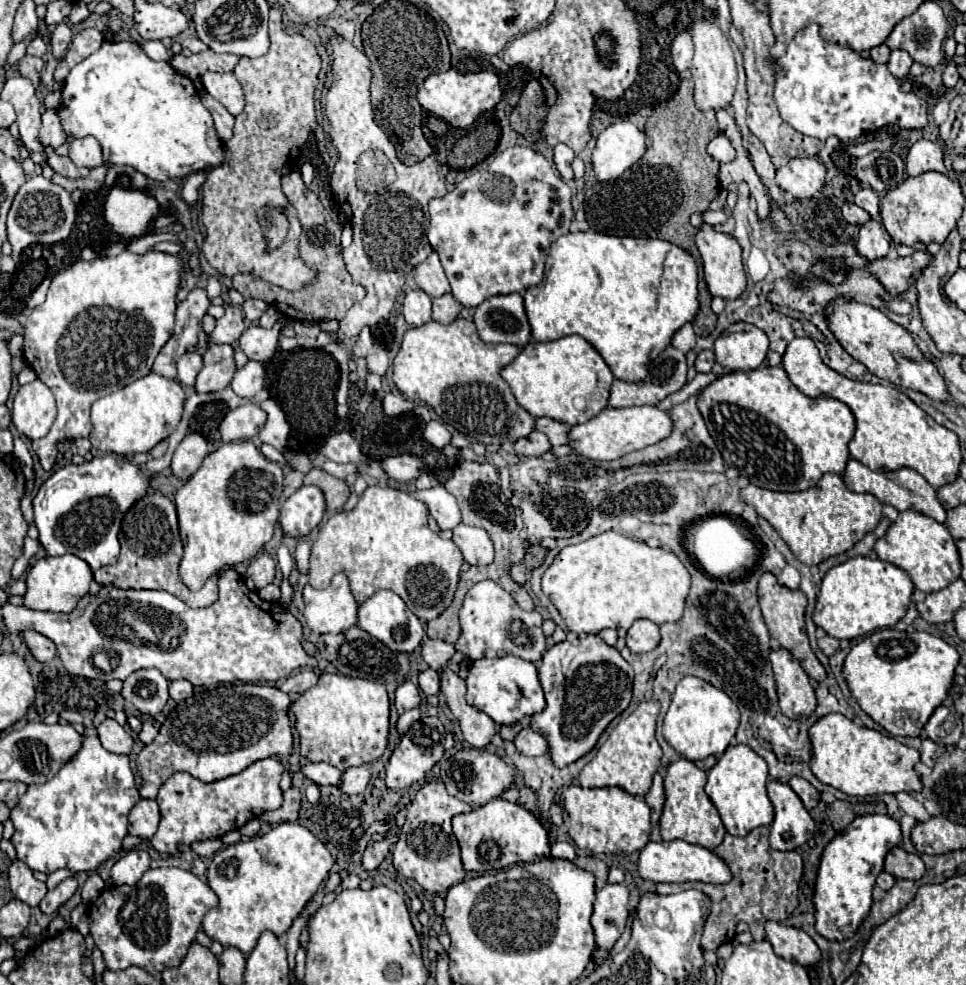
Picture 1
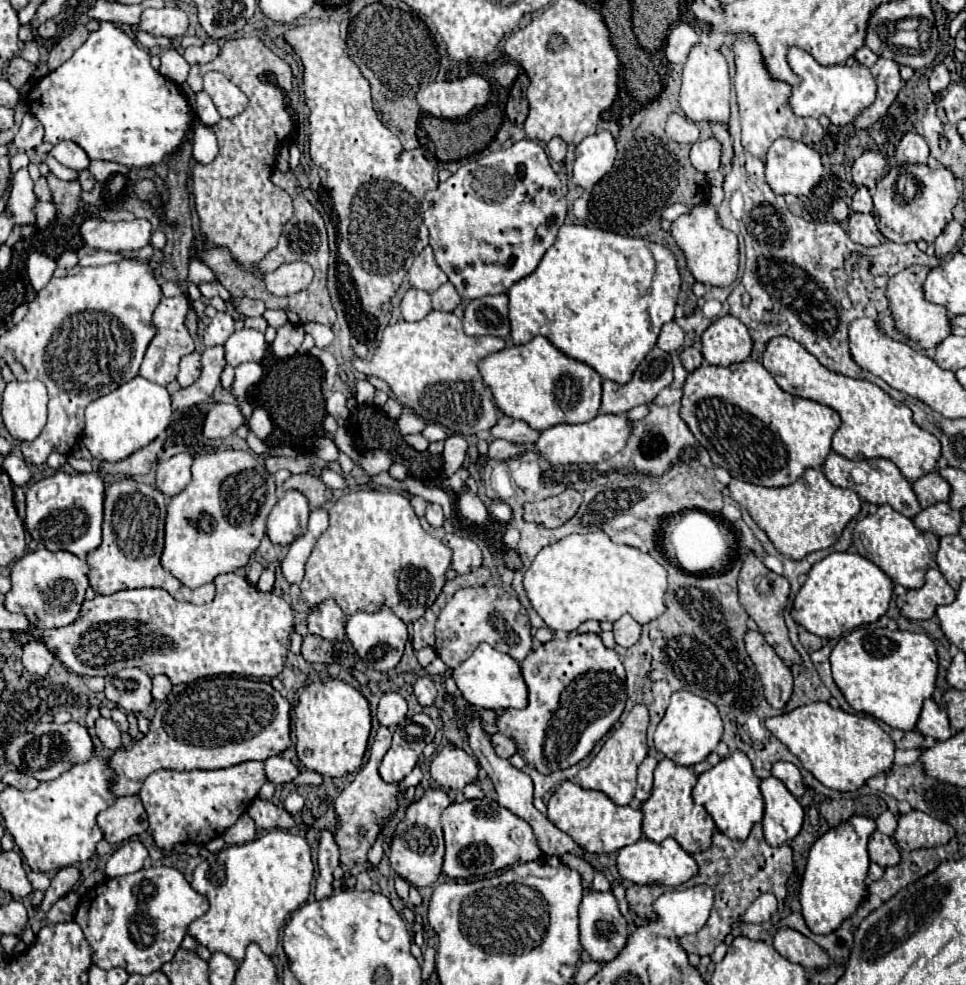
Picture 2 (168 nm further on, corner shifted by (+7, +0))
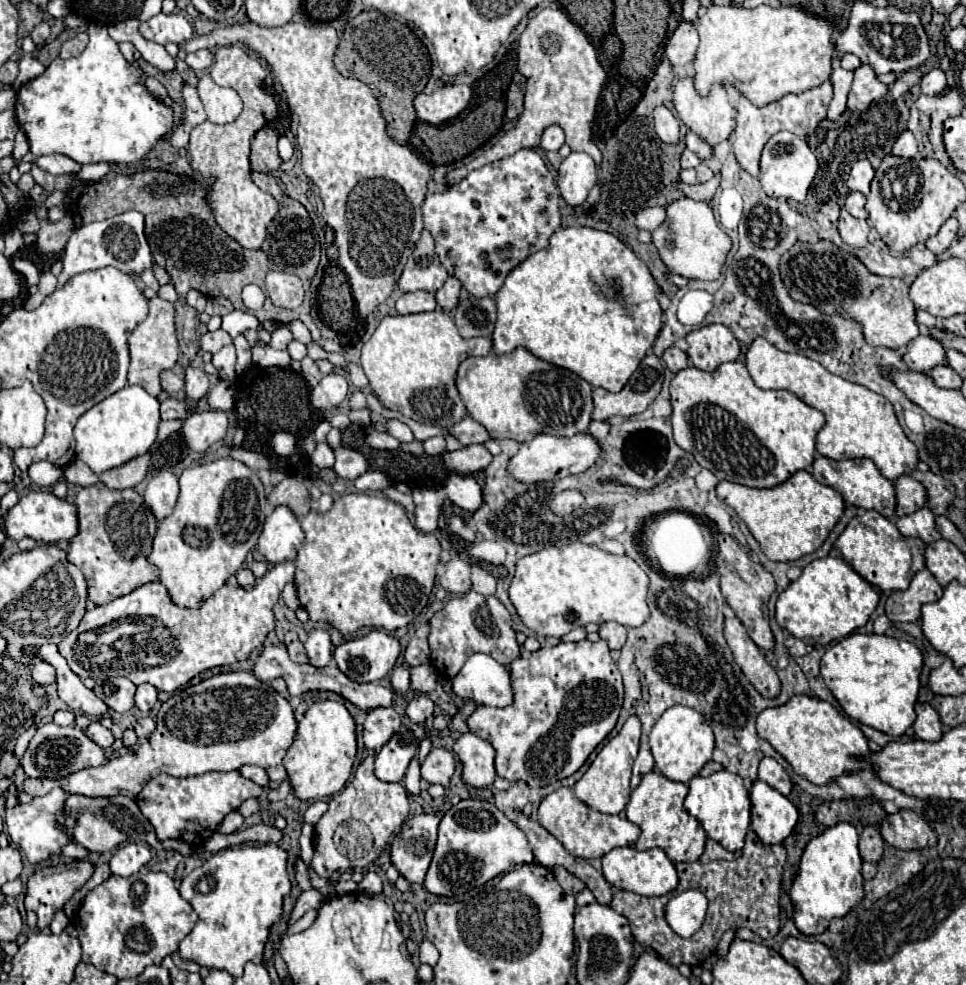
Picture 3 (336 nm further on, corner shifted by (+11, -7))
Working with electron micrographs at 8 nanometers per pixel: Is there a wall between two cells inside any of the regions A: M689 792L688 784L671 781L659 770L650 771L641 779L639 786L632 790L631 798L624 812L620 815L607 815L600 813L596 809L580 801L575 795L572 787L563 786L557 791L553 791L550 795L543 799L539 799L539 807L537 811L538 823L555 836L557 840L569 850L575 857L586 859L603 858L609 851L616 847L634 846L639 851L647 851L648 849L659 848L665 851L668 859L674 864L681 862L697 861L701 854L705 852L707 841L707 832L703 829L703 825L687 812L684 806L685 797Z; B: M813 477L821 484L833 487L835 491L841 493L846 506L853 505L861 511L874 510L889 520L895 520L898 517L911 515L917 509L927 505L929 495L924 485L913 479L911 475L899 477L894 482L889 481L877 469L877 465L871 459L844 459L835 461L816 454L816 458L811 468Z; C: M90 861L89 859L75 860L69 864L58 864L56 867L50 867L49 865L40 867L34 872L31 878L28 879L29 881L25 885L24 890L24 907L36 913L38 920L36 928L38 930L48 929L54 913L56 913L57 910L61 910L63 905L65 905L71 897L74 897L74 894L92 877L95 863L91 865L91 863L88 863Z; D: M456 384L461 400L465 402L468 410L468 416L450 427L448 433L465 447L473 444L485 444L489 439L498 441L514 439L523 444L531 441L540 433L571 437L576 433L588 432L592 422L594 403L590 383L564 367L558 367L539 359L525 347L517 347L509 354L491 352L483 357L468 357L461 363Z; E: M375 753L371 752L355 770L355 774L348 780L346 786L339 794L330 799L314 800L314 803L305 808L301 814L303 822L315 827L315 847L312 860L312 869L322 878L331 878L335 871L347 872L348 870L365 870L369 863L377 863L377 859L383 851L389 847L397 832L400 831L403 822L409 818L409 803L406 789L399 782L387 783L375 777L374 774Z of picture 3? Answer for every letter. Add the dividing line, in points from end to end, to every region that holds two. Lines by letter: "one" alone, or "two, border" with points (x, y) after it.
A: two, border (622, 813), (640, 829), (634, 845)
B: two, border (894, 482), (896, 500), (896, 517)
C: one
D: two, border (467, 416), (471, 416), (480, 422), (492, 438)
E: two, border (327, 799), (327, 808), (314, 826)

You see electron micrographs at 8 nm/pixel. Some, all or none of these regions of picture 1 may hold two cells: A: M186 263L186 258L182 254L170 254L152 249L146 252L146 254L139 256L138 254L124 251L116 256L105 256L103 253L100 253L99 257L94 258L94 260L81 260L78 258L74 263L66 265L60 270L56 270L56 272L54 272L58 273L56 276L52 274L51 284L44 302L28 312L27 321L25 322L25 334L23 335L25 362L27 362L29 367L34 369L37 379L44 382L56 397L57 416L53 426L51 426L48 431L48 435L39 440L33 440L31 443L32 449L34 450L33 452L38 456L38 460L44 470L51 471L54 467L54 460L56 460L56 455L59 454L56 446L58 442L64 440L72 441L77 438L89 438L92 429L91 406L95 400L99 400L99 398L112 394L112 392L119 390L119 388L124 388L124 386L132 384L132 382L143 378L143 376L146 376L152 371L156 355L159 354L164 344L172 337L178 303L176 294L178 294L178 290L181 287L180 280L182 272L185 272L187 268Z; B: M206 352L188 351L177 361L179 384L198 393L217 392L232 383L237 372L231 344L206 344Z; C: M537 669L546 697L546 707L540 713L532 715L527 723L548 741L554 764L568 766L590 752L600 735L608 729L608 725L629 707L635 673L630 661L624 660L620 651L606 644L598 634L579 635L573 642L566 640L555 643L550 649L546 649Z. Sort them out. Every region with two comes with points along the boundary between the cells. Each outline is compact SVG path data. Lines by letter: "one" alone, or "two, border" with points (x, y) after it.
A: one
B: two, border (202, 352), (202, 364), (192, 388)
C: one

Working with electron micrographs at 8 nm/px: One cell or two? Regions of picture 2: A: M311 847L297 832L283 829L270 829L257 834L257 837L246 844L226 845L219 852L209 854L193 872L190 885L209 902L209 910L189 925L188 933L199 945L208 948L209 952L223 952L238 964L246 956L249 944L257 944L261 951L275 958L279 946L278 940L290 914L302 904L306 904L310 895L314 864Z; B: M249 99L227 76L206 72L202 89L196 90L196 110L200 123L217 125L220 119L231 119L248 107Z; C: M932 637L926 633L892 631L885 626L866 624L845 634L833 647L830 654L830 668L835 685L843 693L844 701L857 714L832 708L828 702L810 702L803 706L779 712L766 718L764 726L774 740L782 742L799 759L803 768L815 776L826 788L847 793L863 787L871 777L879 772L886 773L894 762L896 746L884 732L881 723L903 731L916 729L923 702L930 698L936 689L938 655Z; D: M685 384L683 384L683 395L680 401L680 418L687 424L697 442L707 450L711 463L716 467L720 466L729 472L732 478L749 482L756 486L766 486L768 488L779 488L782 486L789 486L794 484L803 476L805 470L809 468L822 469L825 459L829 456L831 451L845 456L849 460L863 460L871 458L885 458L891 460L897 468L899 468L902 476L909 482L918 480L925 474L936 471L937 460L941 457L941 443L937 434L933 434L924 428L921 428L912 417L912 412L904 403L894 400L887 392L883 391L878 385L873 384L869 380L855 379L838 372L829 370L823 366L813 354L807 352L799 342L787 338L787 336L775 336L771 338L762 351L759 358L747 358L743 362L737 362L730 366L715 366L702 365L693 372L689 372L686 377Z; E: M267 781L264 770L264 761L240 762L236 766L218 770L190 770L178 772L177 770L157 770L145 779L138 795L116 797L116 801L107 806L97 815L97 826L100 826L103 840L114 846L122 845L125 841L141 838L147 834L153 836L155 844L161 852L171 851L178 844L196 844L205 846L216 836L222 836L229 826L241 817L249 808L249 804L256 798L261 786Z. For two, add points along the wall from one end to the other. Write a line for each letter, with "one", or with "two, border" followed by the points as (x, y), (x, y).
A: one
B: two, border (201, 89), (208, 95), (221, 118)
C: two, border (857, 713), (869, 715), (880, 724)
D: two, border (759, 358), (783, 389), (824, 403), (839, 416), (840, 424), (830, 441), (832, 450)
E: two, border (138, 794), (138, 798), (147, 816), (147, 833)

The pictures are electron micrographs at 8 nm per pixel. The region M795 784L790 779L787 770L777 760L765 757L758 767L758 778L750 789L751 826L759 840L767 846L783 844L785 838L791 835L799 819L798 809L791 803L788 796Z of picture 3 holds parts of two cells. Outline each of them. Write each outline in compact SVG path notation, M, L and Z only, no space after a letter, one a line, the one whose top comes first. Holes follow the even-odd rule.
M768 756L759 763L757 779L771 785L773 789L786 796L791 794L795 786L783 765Z
M758 779L750 789L750 798L752 831L767 846L783 844L797 826L798 809L788 796Z

